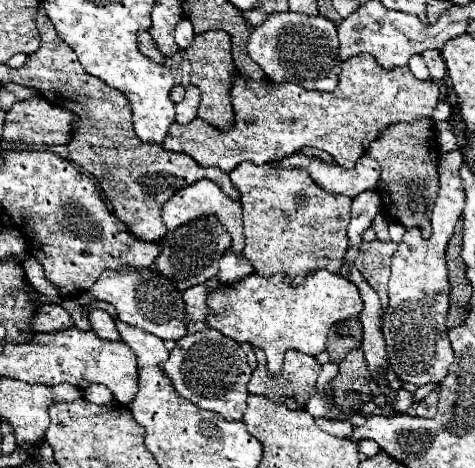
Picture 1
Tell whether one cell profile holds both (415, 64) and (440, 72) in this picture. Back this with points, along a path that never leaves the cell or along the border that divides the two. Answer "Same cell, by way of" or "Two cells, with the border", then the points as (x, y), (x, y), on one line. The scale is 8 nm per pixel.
Two cells, with the border (421, 55), (421, 57), (424, 57), (426, 66), (430, 71), (431, 79)

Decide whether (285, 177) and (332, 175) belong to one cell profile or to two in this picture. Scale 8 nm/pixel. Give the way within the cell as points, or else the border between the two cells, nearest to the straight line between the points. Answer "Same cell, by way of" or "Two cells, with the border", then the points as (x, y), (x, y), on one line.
Two cells, with the border (277, 167), (306, 170), (310, 178), (320, 188), (328, 192), (329, 195), (348, 196), (348, 198), (352, 199)

